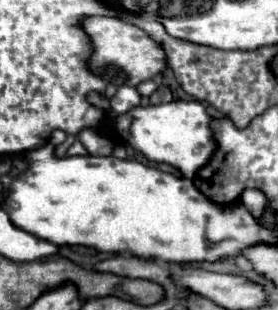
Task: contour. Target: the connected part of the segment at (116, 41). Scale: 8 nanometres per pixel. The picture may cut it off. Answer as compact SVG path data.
M91 16L83 20L83 26L95 44L89 68L105 82L115 86L139 86L145 80L153 80L167 68L163 46L157 44L145 30L109 16Z

